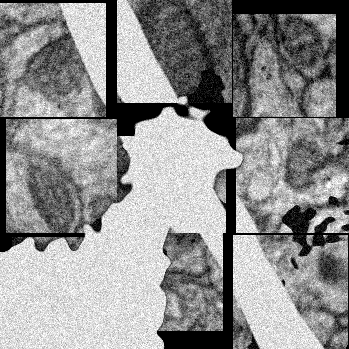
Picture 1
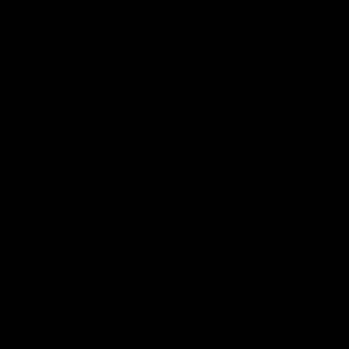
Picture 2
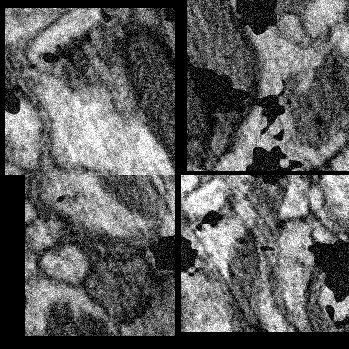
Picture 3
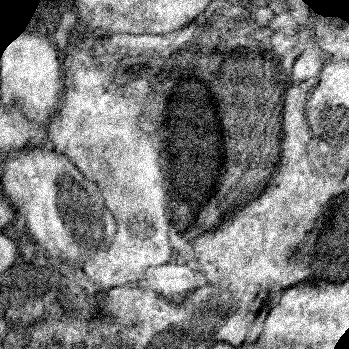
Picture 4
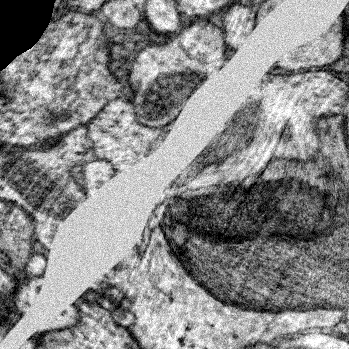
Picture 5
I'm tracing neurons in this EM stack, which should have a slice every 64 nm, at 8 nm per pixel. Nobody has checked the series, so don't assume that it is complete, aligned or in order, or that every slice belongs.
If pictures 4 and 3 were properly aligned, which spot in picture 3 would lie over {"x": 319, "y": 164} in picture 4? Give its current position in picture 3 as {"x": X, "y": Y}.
{"x": 301, "y": 35}

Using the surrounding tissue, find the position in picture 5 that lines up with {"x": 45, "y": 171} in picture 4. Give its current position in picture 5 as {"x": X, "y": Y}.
{"x": 202, "y": 63}

